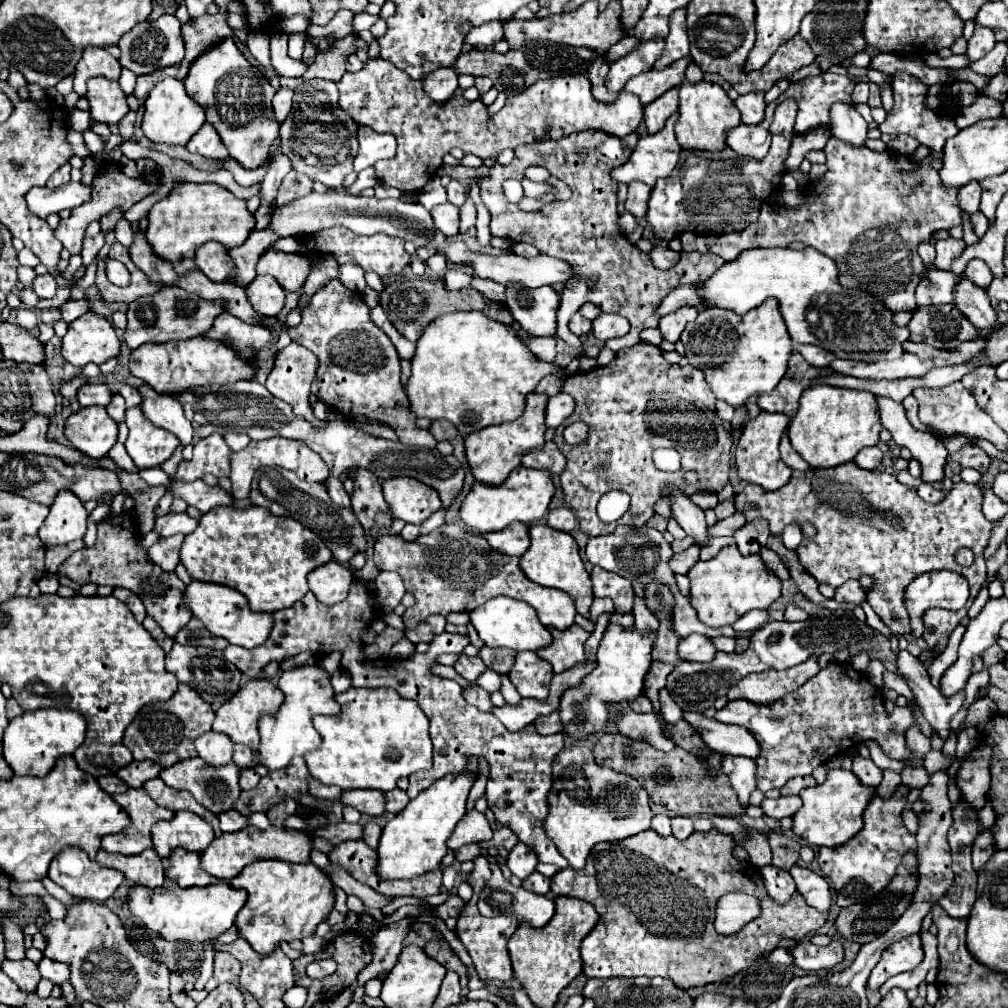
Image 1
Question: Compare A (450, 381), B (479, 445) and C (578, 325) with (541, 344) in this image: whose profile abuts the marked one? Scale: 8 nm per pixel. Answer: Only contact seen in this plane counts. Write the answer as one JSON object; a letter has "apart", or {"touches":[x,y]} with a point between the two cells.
{"A":{"touches":[532,352]},"B":"apart","C":"apart"}

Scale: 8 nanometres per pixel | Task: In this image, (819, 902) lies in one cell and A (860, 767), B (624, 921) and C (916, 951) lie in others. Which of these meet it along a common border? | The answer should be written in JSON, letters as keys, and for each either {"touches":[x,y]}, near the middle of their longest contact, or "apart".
{"A":"apart","B":{"touches":[813,906]},"C":"apart"}

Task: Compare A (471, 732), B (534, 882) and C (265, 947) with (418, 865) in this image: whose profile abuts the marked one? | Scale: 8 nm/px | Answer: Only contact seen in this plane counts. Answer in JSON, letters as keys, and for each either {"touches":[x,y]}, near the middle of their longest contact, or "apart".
{"A":{"touches":[435,783]},"B":"apart","C":"apart"}

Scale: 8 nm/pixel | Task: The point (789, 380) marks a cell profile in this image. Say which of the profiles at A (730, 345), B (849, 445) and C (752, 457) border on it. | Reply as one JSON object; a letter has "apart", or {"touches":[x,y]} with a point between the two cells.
{"A":{"touches":[787,364]},"B":{"touches":[799,400]},"C":{"touches":[785,415]}}

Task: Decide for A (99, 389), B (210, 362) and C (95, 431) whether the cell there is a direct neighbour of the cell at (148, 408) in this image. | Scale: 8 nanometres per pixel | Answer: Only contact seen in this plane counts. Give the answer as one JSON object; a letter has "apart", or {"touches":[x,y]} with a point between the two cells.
{"A":"apart","B":{"touches":[156,391]},"C":"apart"}

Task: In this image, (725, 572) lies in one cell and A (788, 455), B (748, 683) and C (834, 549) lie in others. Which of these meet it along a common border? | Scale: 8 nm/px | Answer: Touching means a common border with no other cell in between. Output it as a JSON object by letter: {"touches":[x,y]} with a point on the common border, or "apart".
{"A":"apart","B":"apart","C":"apart"}

